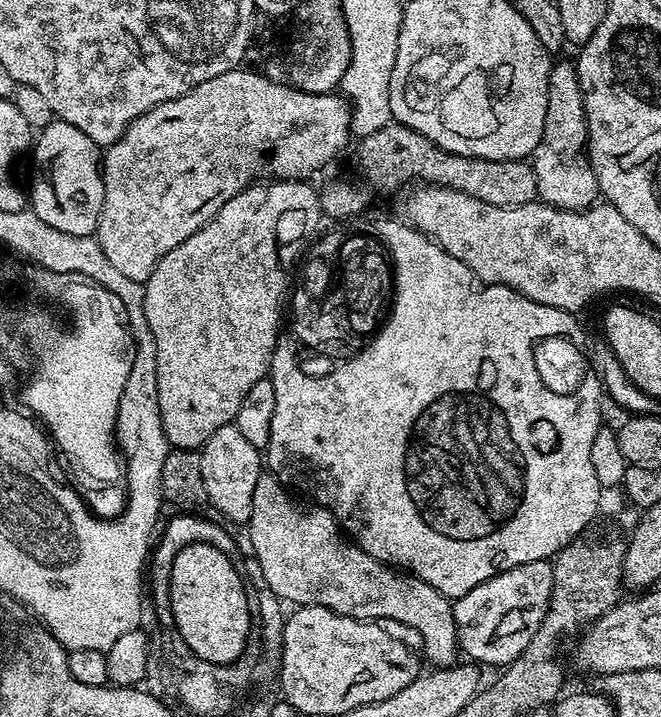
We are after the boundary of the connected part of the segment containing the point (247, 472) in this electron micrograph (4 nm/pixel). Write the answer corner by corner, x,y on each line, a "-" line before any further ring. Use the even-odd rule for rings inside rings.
235,422
226,426
218,426
214,434
199,449
200,461
202,462
202,482
206,482
207,503
213,504
222,515
225,521
233,524
247,524
250,518
250,510
254,500
254,486
258,484
258,478
262,474
262,452
261,449
250,446
250,441
246,439
242,430
238,430

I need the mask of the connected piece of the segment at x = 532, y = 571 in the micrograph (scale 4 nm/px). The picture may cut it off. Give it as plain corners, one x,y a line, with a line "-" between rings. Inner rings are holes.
548,560
515,564
510,570
474,586
452,605
456,642
469,661
481,666
514,663
530,646
552,597
552,564

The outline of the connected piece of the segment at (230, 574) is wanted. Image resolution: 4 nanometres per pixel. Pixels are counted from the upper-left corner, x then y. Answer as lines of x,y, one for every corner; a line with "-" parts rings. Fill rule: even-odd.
190,544
174,560
170,578
175,631
186,642
188,651
214,665
232,664
248,644
249,593
245,581
236,577
232,556
214,546

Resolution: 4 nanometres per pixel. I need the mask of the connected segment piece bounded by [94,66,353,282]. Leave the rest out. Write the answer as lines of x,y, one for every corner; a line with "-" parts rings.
244,66
232,68
226,74
218,74
218,78
210,78
208,81
194,86
186,94
182,94
170,102
162,102
158,106
154,106
154,110
150,110
138,117
137,120
132,121
124,129
122,138
118,142
114,142
103,153
104,201
102,202
100,221
94,235
96,241
102,246
102,254
106,254
106,259
120,273
126,274
126,278
134,278
141,282
147,280
156,263
167,252
174,250
174,246
186,242
186,238
190,238
190,234
194,234
202,225
210,222
210,218
214,218
214,214
218,214
218,210
222,210
222,206
226,206
226,202
230,202
230,198
234,198
242,190
246,190
257,182
307,181
312,178
308,176
314,175
319,168
326,167
347,146
348,138
350,139
353,135
351,128
352,108
343,95
336,92
303,92
301,88
292,87
291,83
279,85
270,82
269,78
261,75
259,71
247,72
246,69
247,67

